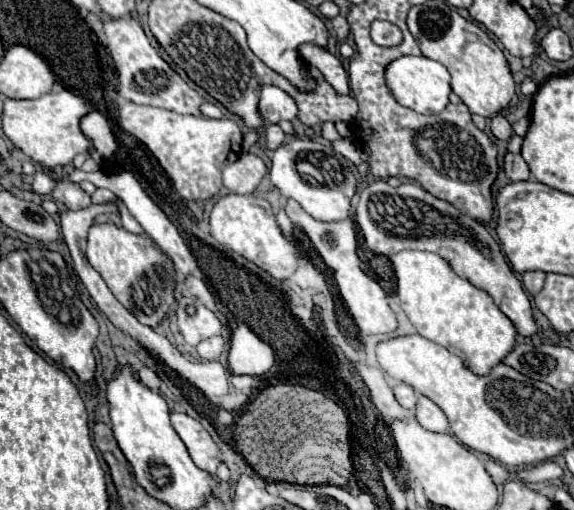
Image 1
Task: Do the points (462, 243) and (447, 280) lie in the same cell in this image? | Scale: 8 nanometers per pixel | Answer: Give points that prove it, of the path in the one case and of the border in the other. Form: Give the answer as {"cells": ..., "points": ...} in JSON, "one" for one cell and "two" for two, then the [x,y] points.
{"cells":"two","points":[[417,250],[433,252],[441,256],[456,274],[464,277],[464,280],[468,280],[470,284],[485,292]]}

